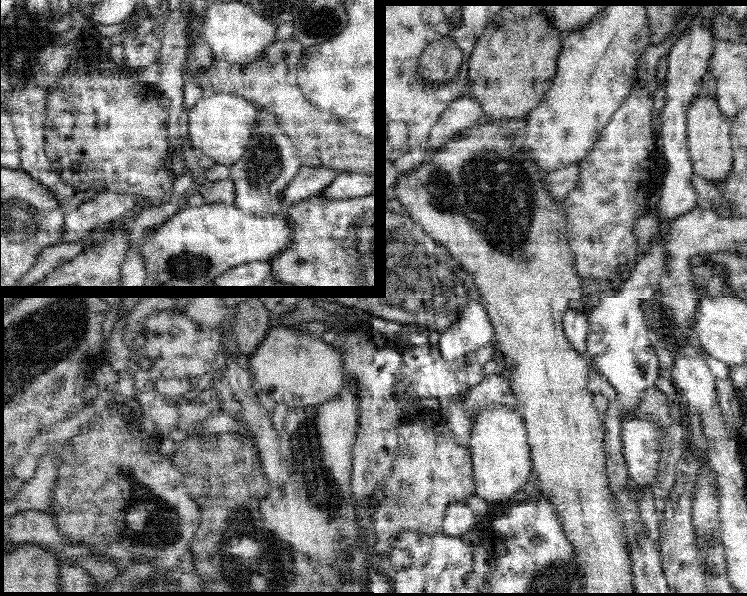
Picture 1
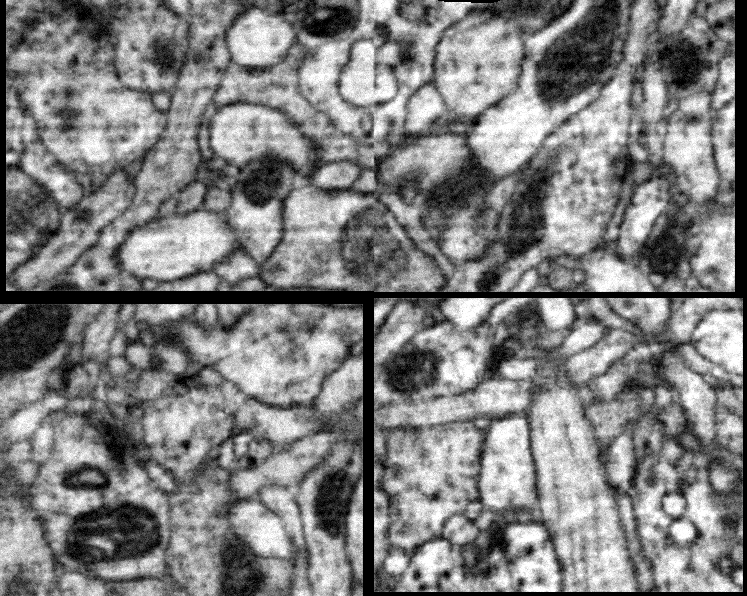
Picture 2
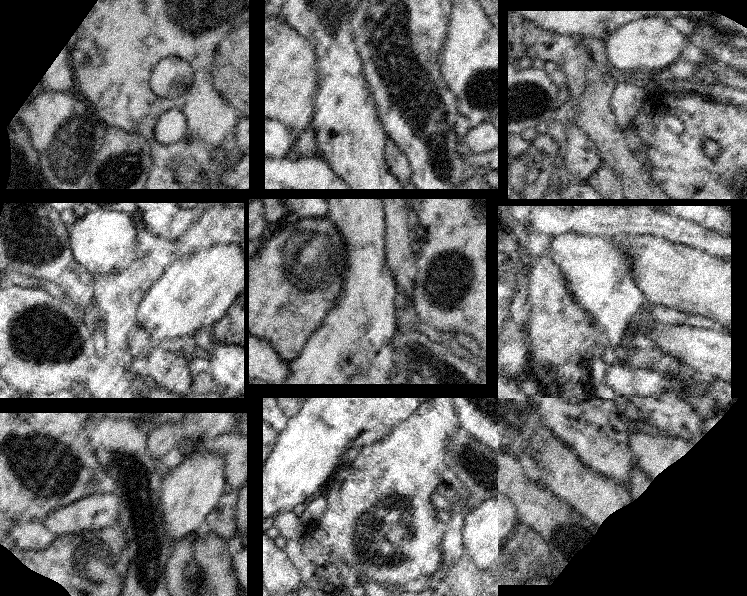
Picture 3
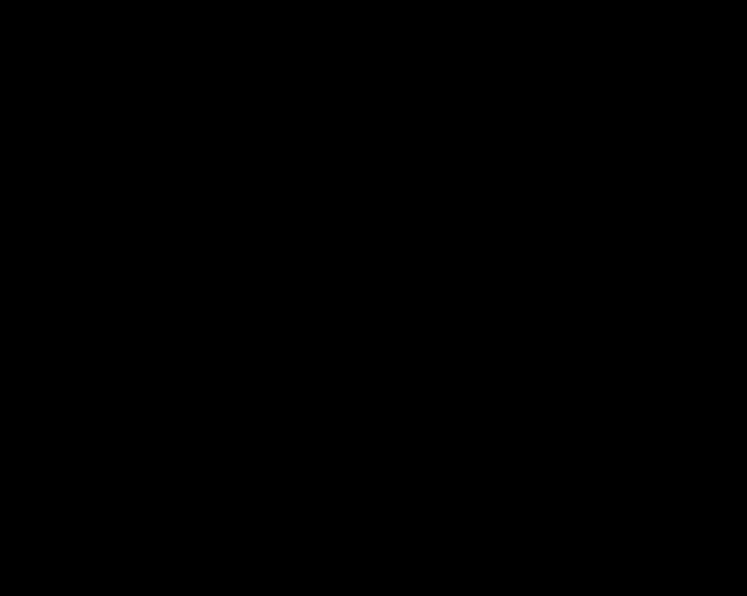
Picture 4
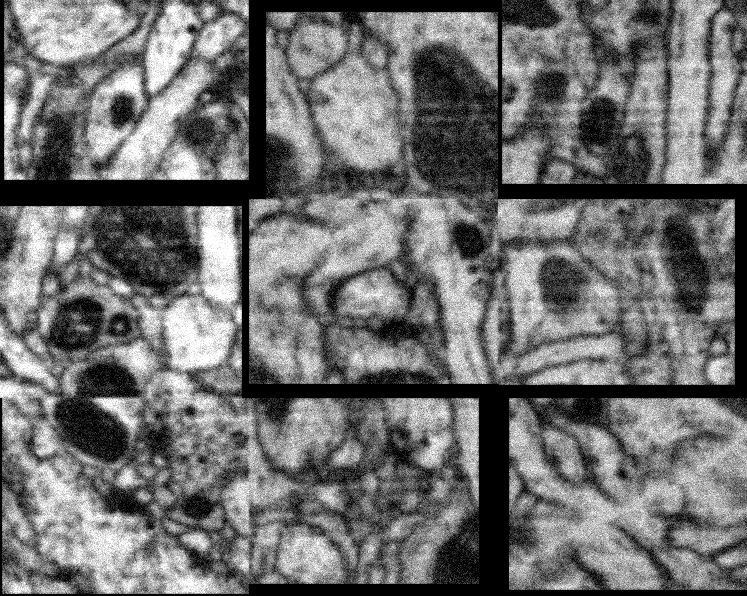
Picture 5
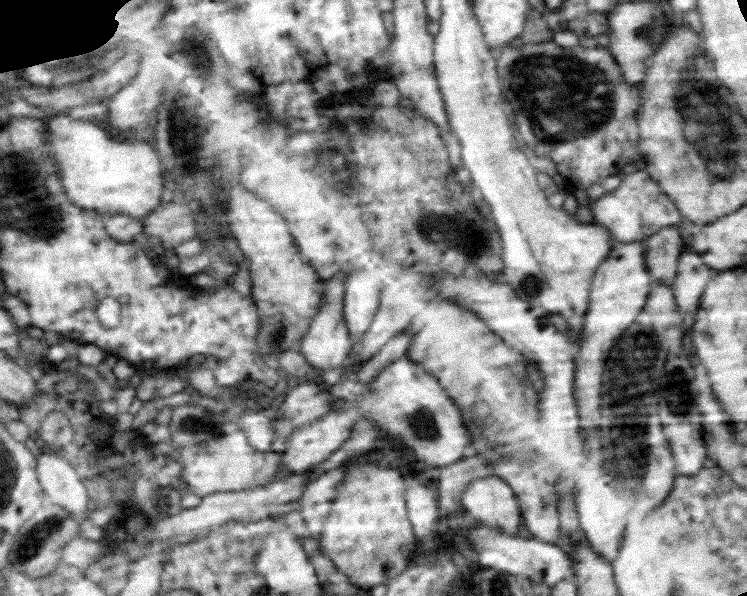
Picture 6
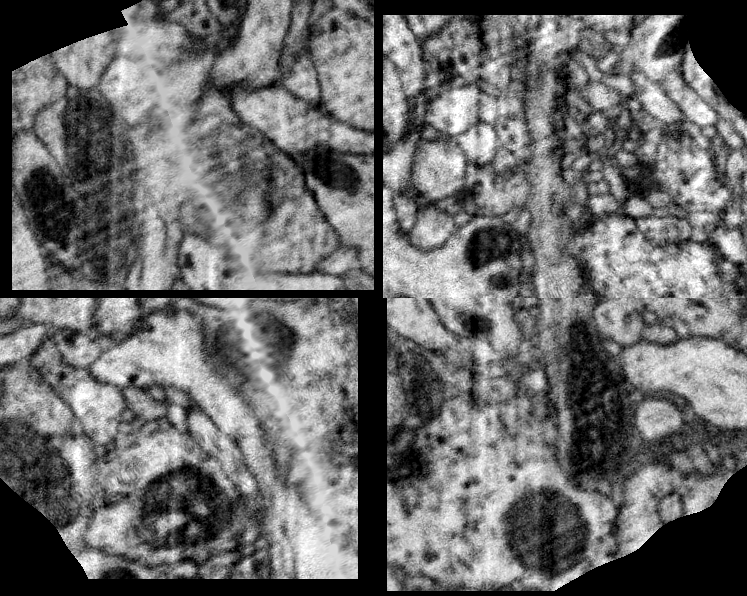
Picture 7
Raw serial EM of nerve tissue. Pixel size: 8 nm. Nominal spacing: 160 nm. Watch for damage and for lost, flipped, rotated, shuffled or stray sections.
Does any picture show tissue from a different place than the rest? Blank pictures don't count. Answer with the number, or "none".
none

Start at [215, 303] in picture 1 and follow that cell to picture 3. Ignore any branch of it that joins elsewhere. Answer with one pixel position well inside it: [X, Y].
[242, 453]

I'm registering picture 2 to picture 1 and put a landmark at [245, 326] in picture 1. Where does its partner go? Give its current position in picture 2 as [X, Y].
[231, 336]

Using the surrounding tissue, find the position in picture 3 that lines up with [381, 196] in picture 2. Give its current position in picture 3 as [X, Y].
[295, 212]

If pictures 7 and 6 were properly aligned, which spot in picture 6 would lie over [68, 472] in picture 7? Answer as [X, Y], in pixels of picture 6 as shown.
[681, 149]

